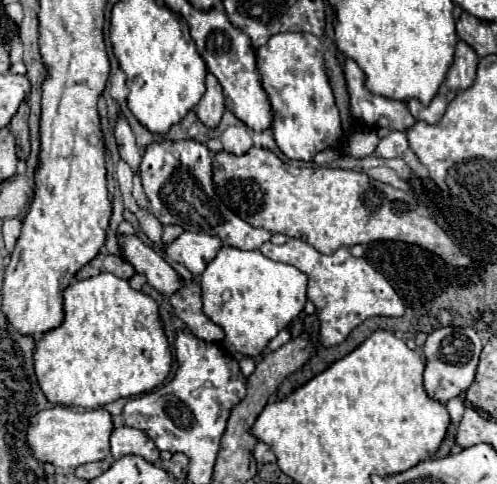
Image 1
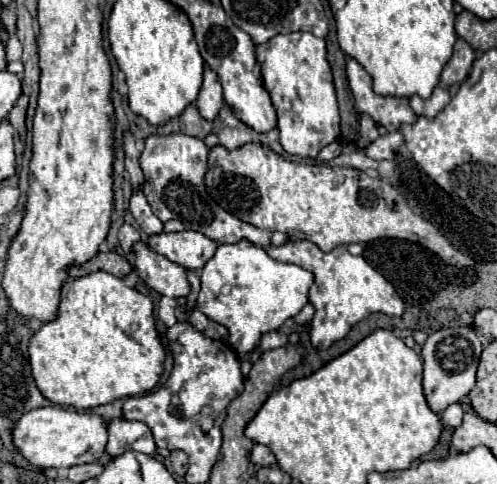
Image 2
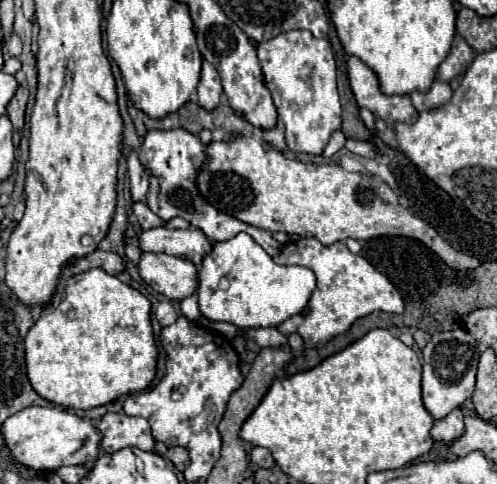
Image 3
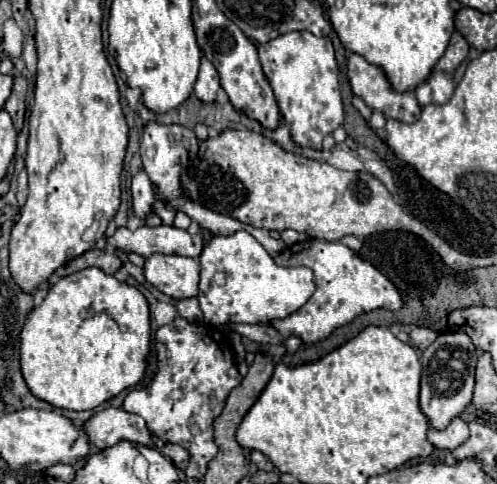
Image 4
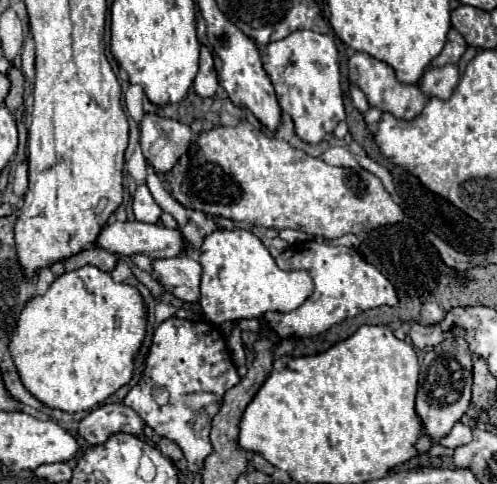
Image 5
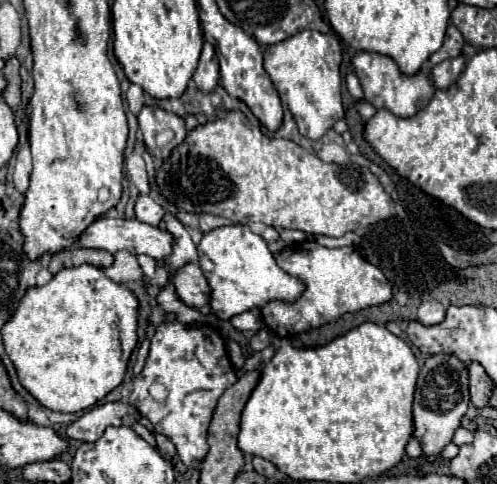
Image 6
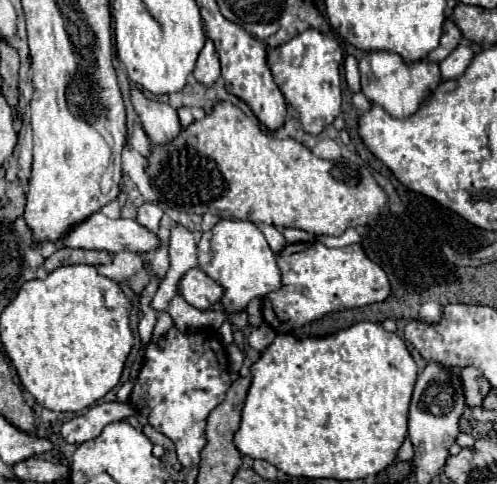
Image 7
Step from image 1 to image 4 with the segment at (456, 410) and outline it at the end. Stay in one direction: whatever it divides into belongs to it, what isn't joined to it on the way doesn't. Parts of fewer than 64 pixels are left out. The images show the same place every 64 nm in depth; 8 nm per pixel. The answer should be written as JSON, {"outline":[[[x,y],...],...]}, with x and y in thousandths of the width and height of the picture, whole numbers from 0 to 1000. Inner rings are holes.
{"outline":[[[913,864],[905,872],[901,884],[893,888],[873,888],[865,884],[857,897],[861,913],[877,926],[893,926],[893,930],[913,930],[926,917],[934,917],[934,909],[942,909],[942,876],[930,864]]]}

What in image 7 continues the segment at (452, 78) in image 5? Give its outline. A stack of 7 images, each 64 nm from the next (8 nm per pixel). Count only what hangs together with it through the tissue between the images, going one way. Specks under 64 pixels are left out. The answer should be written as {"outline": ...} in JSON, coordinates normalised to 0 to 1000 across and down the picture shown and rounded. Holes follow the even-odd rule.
{"outline":[[[926,91],[926,99],[918,99],[918,107],[909,107],[909,116],[901,116],[893,128],[885,128],[889,165],[922,161],[942,140],[950,120],[954,120],[950,95],[946,91]]]}

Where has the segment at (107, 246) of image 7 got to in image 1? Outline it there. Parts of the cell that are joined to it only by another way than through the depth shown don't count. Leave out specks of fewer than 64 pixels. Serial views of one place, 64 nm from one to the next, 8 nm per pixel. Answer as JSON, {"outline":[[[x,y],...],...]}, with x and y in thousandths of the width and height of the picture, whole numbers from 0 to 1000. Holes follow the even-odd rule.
{"outline":[[[366,479],[350,500],[330,504],[330,521],[354,545],[370,545],[390,570],[402,570],[419,541],[447,512],[447,496],[419,483]]]}

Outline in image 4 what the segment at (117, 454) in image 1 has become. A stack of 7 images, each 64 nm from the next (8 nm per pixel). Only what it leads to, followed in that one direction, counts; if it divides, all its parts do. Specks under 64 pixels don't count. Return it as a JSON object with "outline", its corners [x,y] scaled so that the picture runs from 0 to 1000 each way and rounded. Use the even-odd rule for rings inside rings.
{"outline":[[[209,843],[193,851],[165,880],[177,893],[181,917],[197,930],[209,930],[237,909],[262,909],[278,917],[302,917],[302,893],[286,860],[254,851],[249,843]]]}

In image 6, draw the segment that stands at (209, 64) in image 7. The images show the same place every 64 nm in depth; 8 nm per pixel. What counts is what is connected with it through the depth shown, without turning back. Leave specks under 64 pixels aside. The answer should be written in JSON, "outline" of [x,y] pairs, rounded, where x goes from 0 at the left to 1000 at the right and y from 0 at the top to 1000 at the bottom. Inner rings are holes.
{"outline":[[[419,87],[410,91],[398,140],[386,161],[406,190],[427,190],[435,182],[439,161],[443,161],[443,140],[439,140],[439,120],[435,120],[427,91],[419,91]]]}

